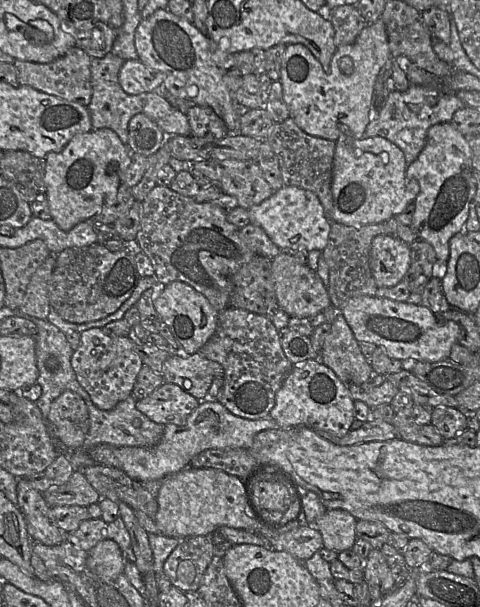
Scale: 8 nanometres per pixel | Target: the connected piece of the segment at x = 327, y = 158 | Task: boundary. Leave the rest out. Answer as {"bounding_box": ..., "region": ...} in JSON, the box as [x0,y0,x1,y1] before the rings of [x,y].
{"bounding_box":[263,117,336,219],"region":[[[289,117],[281,123],[275,123],[270,135],[263,142],[267,142],[271,146],[278,159],[283,184],[314,192],[318,196],[326,216],[331,219],[333,212],[332,169],[336,141],[305,133]]]}

